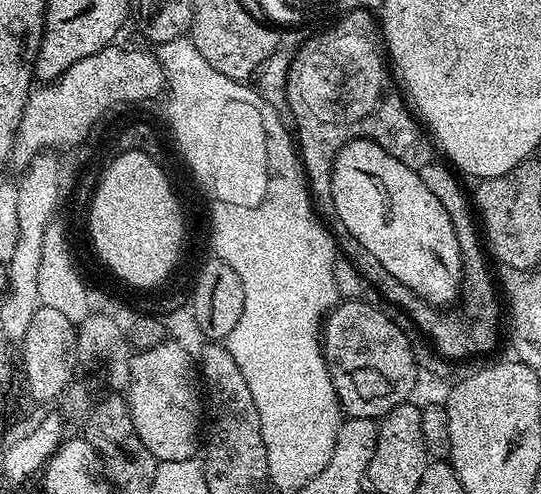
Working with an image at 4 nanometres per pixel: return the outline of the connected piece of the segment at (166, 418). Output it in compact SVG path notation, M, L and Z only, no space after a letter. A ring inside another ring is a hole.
M165 340L135 353L130 359L126 397L140 440L159 462L186 461L197 455L202 442L204 406L195 361L182 345Z

